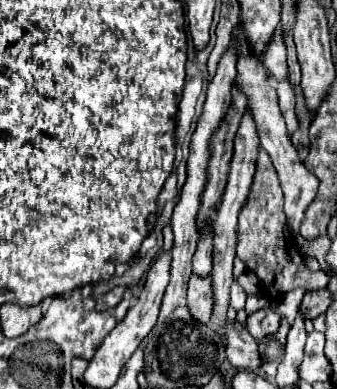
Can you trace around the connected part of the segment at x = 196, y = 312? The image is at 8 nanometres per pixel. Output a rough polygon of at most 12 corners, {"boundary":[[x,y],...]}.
{"boundary":[[193,274],[187,302],[199,322],[209,322],[213,312],[211,276]]}

